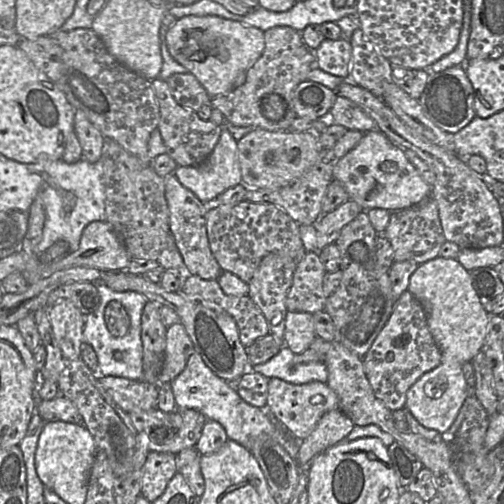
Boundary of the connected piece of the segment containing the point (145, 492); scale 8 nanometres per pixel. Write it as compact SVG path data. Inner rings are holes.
M149 453L142 473L141 495L152 503L164 493L169 481L177 473L175 455Z

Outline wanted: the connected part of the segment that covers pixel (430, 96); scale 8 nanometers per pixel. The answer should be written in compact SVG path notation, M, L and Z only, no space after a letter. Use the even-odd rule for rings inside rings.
M463 65L453 66L441 72L430 72L419 103L426 116L441 130L455 134L476 116L474 90Z

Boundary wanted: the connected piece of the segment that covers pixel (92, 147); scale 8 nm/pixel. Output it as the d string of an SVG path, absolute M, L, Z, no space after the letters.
M81 110L74 113L74 133L82 149L82 159L96 163L102 156L105 137Z

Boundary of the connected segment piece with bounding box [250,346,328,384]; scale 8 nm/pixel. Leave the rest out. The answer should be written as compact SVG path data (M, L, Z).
M282 346L278 354L263 364L250 367L267 378L279 378L293 384L305 384L312 381L327 383L328 370L323 362L296 364L293 353Z

